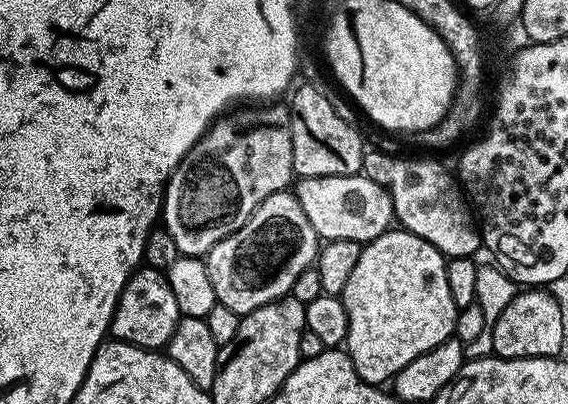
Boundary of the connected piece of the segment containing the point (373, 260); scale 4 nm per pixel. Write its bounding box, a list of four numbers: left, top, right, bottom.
[341,227,459,386]

